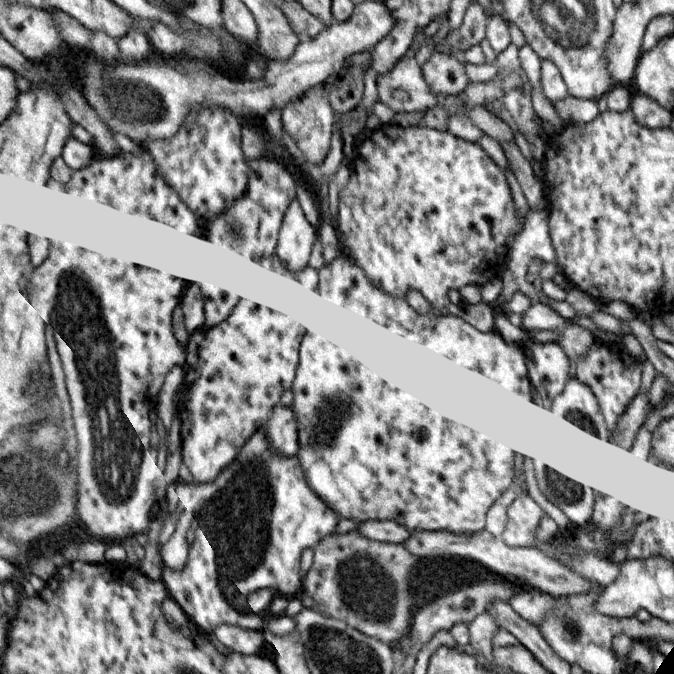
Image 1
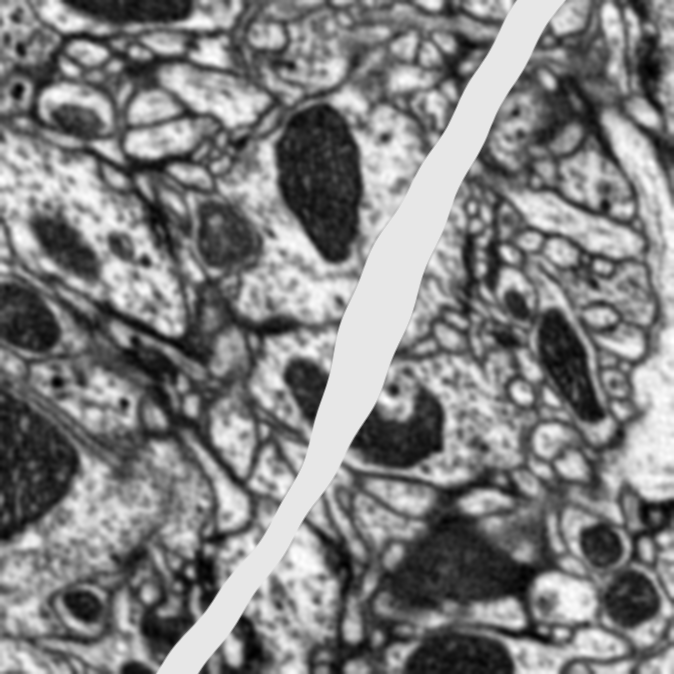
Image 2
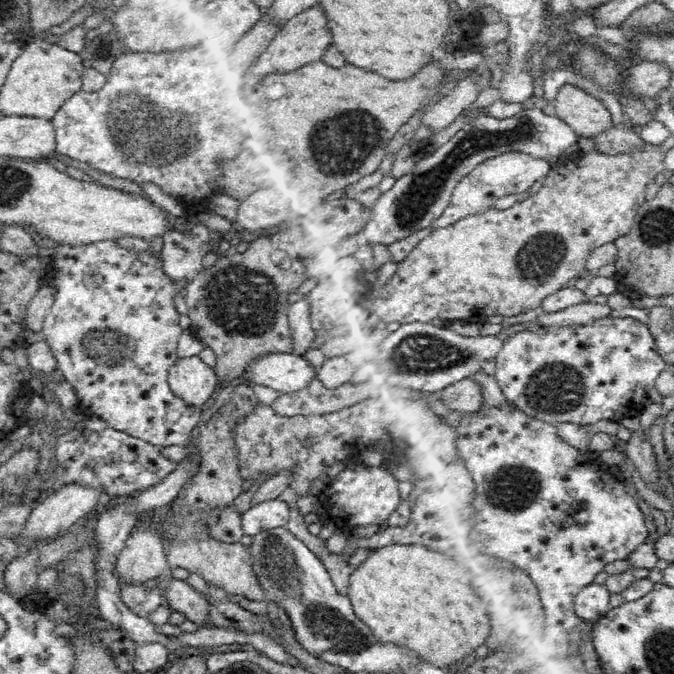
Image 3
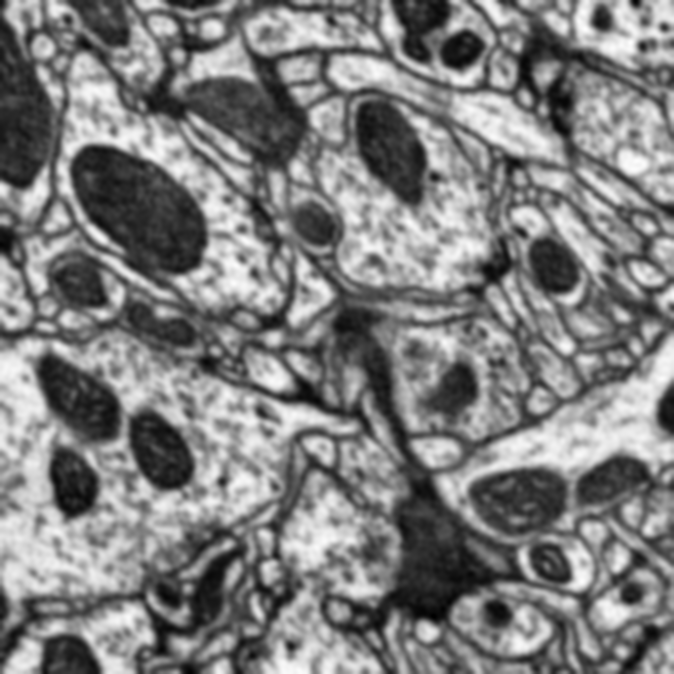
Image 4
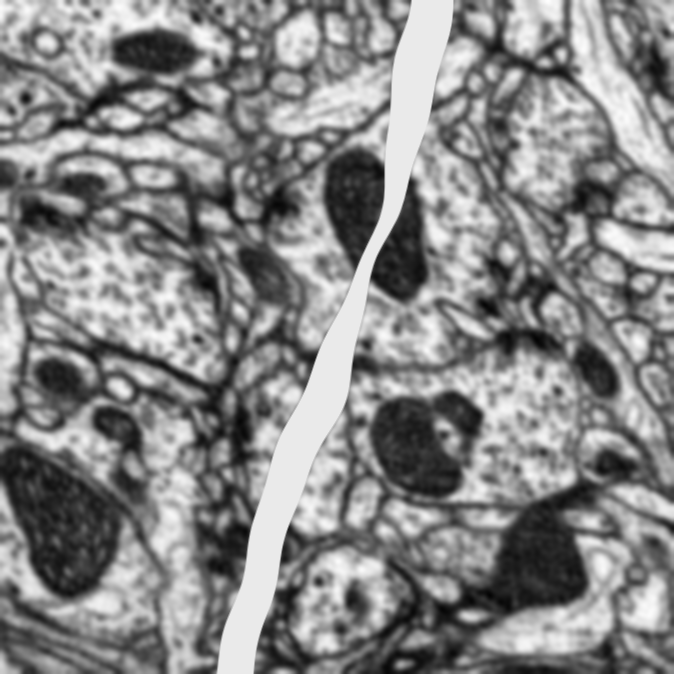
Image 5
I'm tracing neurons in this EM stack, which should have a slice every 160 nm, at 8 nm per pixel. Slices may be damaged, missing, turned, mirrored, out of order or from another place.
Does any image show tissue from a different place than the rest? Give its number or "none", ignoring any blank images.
3

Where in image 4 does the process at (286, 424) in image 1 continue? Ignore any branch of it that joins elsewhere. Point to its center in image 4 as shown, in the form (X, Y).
(322, 451)

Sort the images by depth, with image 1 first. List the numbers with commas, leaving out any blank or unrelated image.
1, 5, 2, 4

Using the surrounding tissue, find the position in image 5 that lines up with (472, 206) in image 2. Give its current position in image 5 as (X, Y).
(502, 226)

